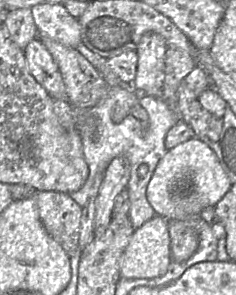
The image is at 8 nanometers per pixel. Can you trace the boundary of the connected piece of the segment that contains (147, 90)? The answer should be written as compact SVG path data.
M146 33L141 38L136 48L138 55L137 73L131 84L143 95L164 98L167 48L166 40L157 33Z

